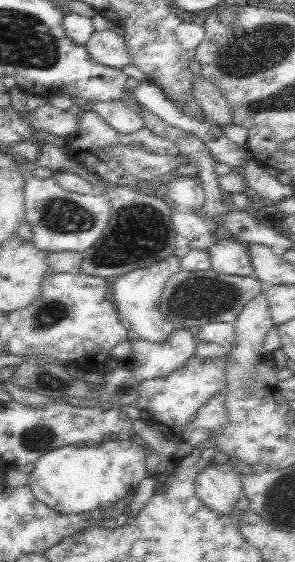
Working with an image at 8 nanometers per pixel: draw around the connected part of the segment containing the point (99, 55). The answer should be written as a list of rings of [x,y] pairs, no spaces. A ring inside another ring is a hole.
[[[110,30],[93,31],[91,38],[84,44],[89,58],[107,68],[120,69],[130,64],[130,56],[121,34]]]

